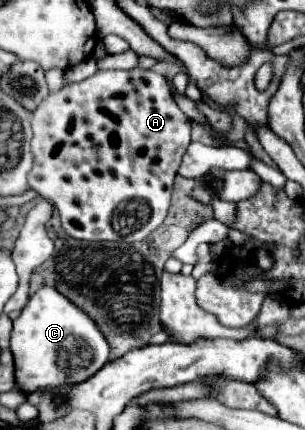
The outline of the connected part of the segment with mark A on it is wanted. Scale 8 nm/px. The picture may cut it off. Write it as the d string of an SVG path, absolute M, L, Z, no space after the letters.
M98 69L92 77L78 81L78 83L68 83L64 85L62 91L58 93L50 93L46 97L46 101L40 103L40 107L32 113L32 131L34 137L30 141L32 145L32 153L34 153L34 167L28 175L28 185L38 191L42 197L50 199L54 203L54 207L60 213L62 219L62 229L70 239L78 239L78 241L126 241L126 243L136 243L146 239L152 229L156 229L170 207L170 195L172 195L172 185L174 185L174 177L176 171L180 167L182 155L186 151L186 147L190 145L190 129L192 129L192 121L180 111L180 107L176 105L172 91L168 87L168 81L150 71L150 69L132 69L132 71L114 71L114 69Z

